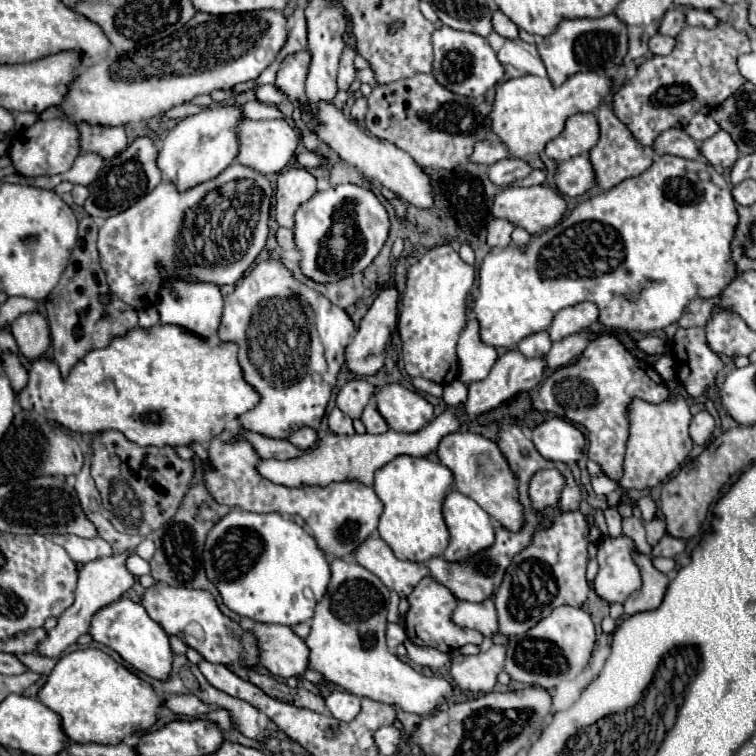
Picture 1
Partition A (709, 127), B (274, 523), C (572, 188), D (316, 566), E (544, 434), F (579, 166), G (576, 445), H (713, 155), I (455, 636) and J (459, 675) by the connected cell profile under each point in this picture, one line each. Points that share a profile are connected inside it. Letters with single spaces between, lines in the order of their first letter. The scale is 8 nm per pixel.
A
B D
C F
E G
H
I
J

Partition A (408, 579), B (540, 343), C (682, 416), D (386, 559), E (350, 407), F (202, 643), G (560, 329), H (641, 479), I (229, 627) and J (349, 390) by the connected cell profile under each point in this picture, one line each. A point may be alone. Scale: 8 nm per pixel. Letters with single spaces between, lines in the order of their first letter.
A D
B
C H
E J
F I
G

